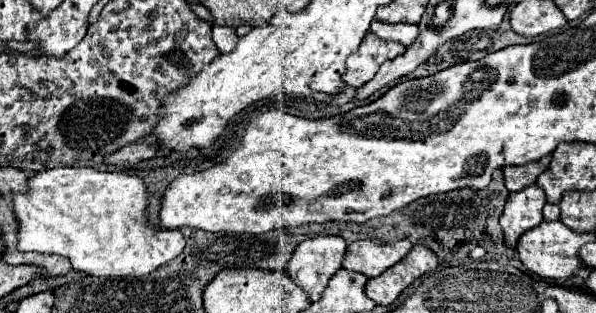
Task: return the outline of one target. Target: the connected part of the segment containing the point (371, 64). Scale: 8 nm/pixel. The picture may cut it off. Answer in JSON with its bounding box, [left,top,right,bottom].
[342,31,406,87]

